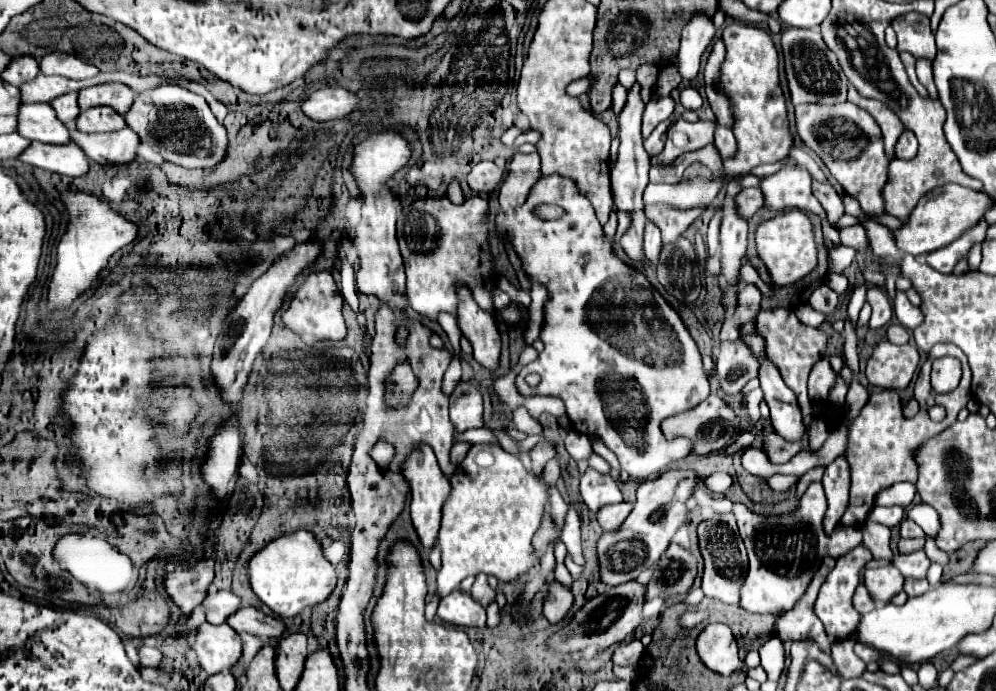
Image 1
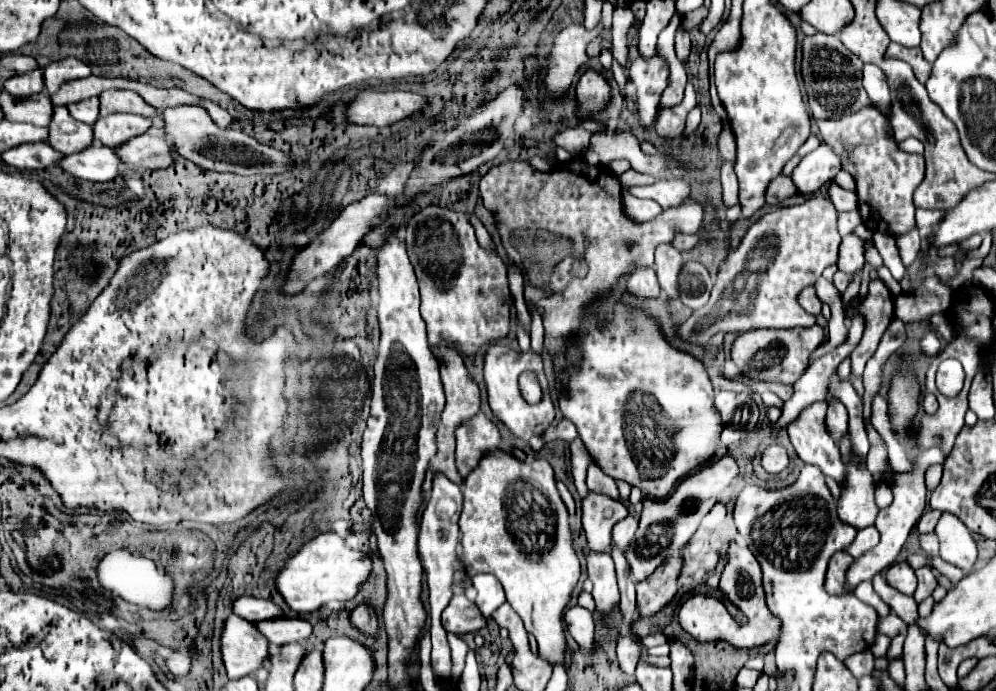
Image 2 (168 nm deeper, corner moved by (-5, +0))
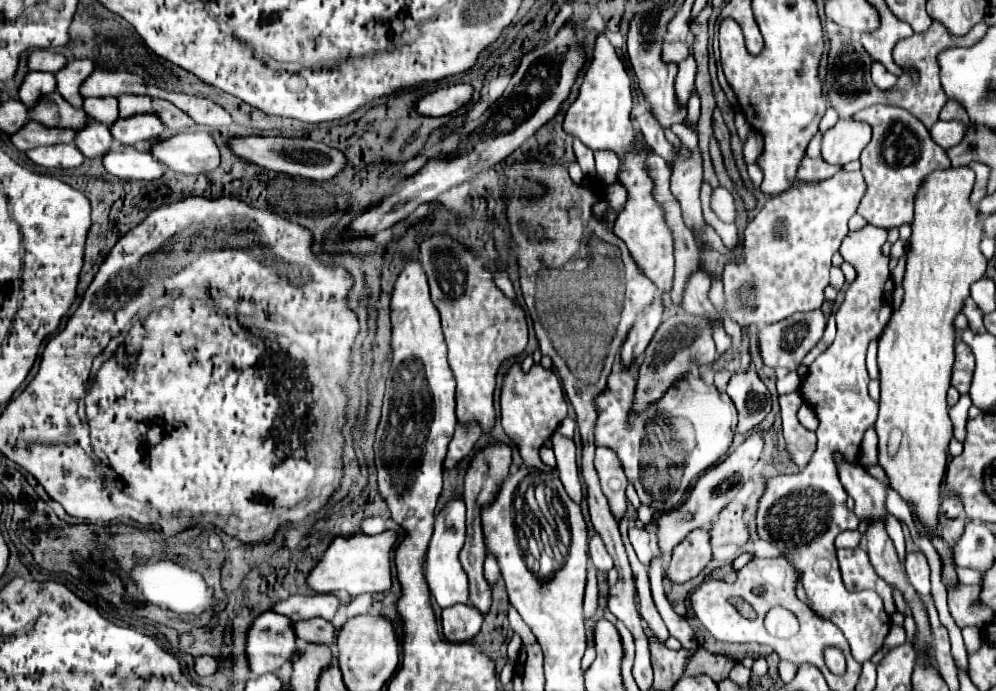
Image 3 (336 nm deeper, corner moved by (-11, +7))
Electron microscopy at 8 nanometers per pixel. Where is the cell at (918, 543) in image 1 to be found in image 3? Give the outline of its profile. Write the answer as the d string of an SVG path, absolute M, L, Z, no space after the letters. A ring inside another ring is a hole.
M954 518L954 520L942 520L942 536L944 540L948 540L948 544L956 544L964 532L966 526L966 518Z

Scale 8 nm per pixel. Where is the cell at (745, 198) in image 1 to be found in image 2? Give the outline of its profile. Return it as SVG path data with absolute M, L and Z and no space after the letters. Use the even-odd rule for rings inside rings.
M778 175L776 179L770 181L770 185L766 189L766 203L768 205L778 205L778 203L782 203L784 199L788 199L792 195L794 195L794 189L792 189L790 177Z

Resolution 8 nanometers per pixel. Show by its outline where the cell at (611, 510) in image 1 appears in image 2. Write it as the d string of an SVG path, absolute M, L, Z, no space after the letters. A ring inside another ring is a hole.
M628 515L628 517L622 519L622 521L618 521L618 523L614 525L614 529L612 529L612 543L614 543L620 551L624 551L624 549L628 547L630 539L632 539L636 527L638 527L638 523L636 523L636 519L634 519L632 515Z

